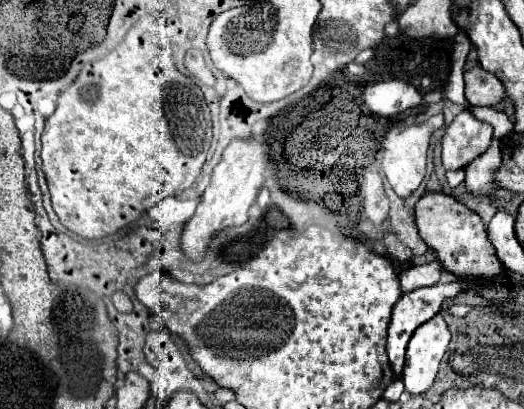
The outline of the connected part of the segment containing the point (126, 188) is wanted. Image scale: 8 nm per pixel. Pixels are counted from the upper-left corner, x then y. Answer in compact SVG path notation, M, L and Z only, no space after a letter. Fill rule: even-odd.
M144 16L130 28L126 38L114 50L110 50L100 60L88 62L82 68L82 72L78 74L74 84L66 92L60 94L56 112L46 120L44 134L42 134L42 172L48 180L48 188L50 188L50 196L52 196L52 208L58 214L60 222L68 230L76 232L82 238L104 238L108 234L114 234L120 228L134 222L142 212L156 206L166 196L174 196L174 194L180 194L186 188L190 188L202 172L202 166L206 162L206 154L208 154L208 148L210 148L210 140L212 140L212 114L210 114L210 108L204 100L204 94L202 94L200 86L196 86L188 76L184 76L174 66L172 48L168 46L166 38L162 36L156 18L154 16Z

